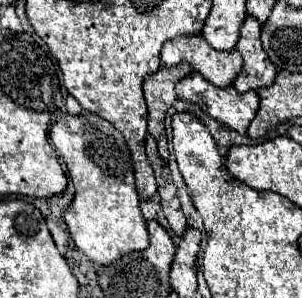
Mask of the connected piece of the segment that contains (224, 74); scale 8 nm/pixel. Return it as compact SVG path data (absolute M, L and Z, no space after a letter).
M182 36L178 40L166 40L166 44L162 46L162 52L160 52L160 58L162 58L164 66L176 66L178 62L188 62L192 66L192 70L200 72L208 82L212 82L214 86L220 86L220 88L230 86L242 68L242 56L236 50L218 52L218 50L210 48L210 44L206 44L204 36Z

